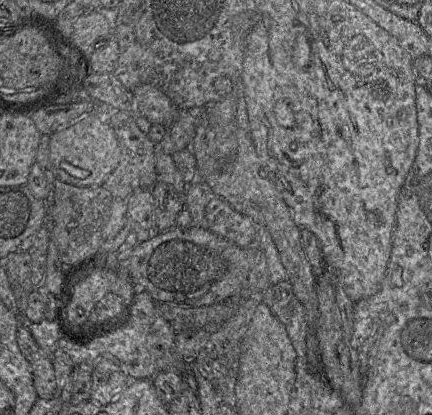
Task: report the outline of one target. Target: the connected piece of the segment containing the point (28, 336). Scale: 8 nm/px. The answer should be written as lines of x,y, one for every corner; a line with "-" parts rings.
18,321
17,343
21,353
32,367
38,398
52,399
56,391
56,379
51,355
39,347
28,327
21,321

